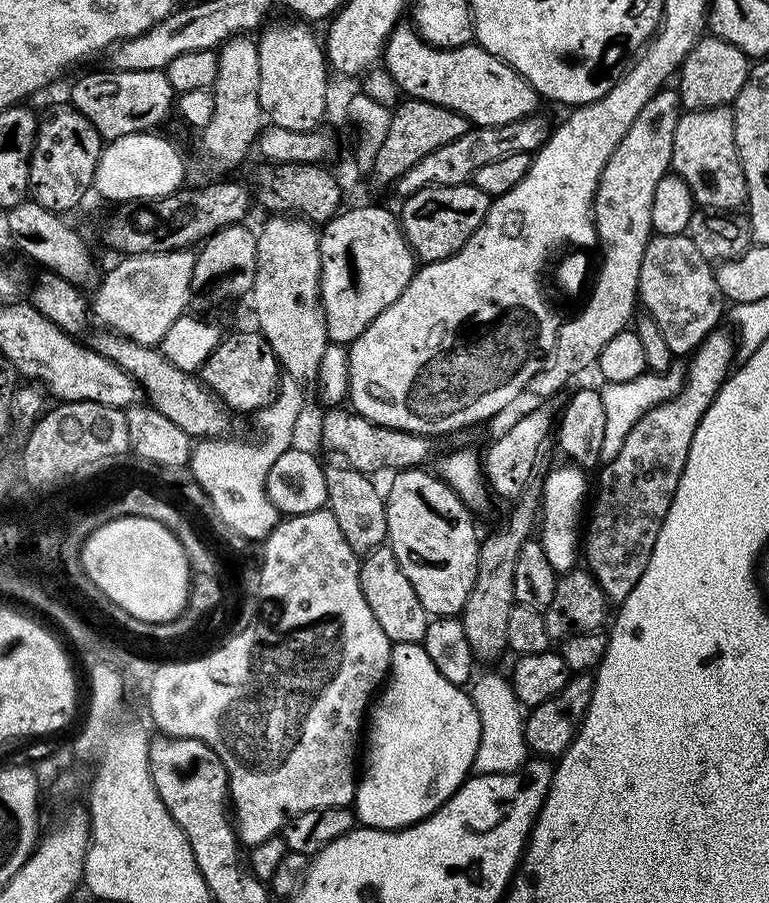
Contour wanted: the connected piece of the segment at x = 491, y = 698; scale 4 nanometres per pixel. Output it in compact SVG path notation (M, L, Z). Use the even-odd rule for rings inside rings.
M484 674L471 683L468 693L479 714L480 724L480 746L473 769L479 775L519 771L527 761L528 747L524 736L524 710L513 692L511 681L505 675Z

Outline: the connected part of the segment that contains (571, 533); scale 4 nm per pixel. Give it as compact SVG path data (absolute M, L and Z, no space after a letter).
M575 466L556 468L545 475L542 507L538 513L538 539L550 566L558 574L572 571L578 564L578 545L582 540L582 516L580 507L584 504L584 495L589 495L590 484L583 471Z

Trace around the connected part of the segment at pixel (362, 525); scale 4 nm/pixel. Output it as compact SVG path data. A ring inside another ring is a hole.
M332 458L324 464L324 473L328 483L327 507L338 518L346 542L357 554L367 554L381 547L388 538L388 506L385 497L372 485L373 477L366 472L359 472L345 464L339 458Z

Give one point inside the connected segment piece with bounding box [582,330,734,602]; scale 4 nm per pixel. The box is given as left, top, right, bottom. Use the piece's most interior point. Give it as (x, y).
(636, 487)

